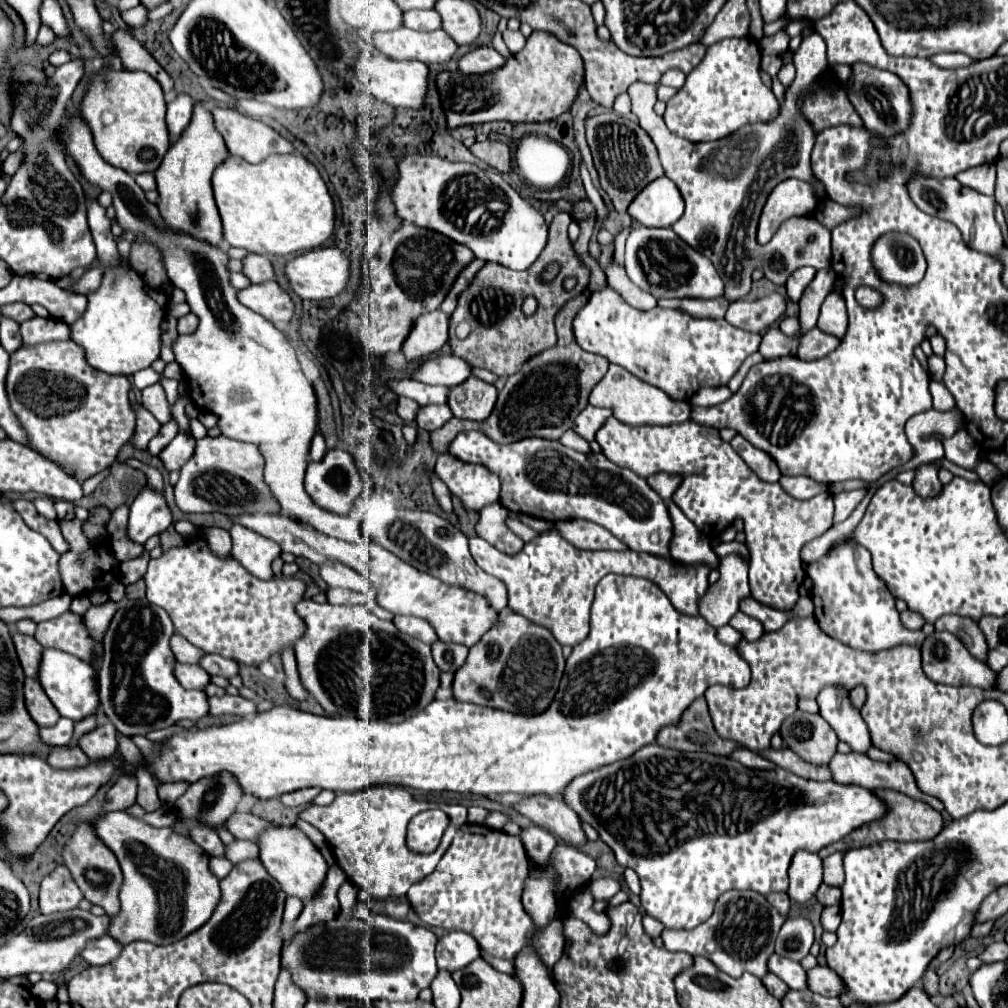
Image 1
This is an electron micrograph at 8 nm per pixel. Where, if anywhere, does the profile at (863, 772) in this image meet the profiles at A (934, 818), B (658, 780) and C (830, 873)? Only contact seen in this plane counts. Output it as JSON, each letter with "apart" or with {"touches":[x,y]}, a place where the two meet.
{"A":{"touches":[908,796]},"B":{"touches":[852,783]},"C":"apart"}

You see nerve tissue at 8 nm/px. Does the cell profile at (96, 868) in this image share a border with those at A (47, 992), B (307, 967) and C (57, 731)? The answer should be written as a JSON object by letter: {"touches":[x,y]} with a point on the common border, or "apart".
{"A":"apart","B":"apart","C":"apart"}

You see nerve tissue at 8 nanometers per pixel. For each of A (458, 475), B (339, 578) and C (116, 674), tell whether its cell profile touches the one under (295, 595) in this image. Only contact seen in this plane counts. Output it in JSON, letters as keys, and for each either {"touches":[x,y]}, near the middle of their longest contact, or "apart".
{"A":"apart","B":"apart","C":{"touches":[163,610]}}

